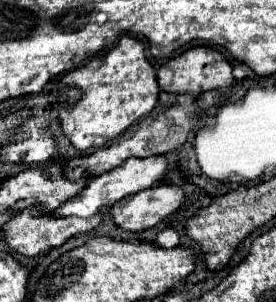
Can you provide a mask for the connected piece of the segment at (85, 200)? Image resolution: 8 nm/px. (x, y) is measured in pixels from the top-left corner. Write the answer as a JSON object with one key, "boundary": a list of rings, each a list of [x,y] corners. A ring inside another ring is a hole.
{"boundary":[[[149,156],[149,158],[129,158],[125,160],[121,166],[113,168],[111,172],[99,174],[95,178],[91,178],[85,186],[85,190],[81,190],[77,196],[73,196],[69,202],[65,202],[63,206],[57,208],[57,212],[53,212],[55,216],[81,216],[81,218],[89,218],[95,212],[99,212],[101,208],[111,208],[115,202],[119,202],[125,196],[137,194],[145,188],[151,188],[155,182],[159,182],[163,176],[167,174],[167,160],[165,156]]]}

